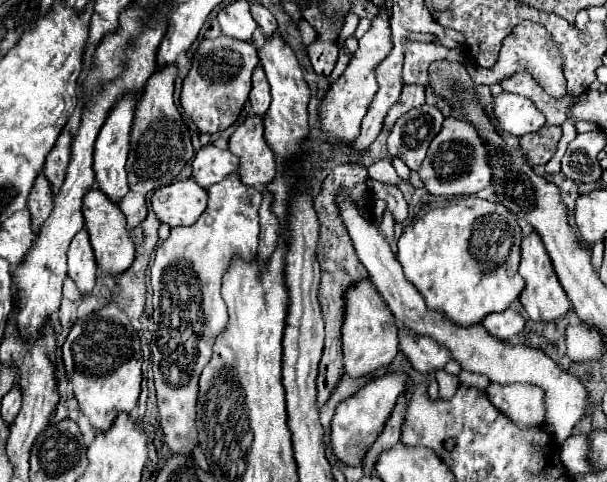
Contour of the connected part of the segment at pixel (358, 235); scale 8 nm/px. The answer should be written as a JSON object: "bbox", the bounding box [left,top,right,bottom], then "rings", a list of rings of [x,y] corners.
{"bbox":[337,191,587,445],"rings":[[[345,191],[337,193],[337,207],[339,207],[341,218],[355,245],[359,261],[365,265],[369,277],[373,279],[373,285],[381,293],[381,297],[387,301],[389,309],[393,315],[403,321],[411,331],[419,335],[429,335],[447,349],[451,349],[453,359],[461,363],[463,369],[483,373],[489,377],[489,381],[499,383],[499,385],[511,385],[511,383],[531,383],[539,385],[545,389],[545,407],[547,407],[547,423],[553,425],[557,443],[561,445],[569,435],[575,423],[585,415],[587,411],[587,389],[579,383],[577,377],[571,373],[563,371],[555,361],[545,355],[541,349],[531,349],[531,347],[519,347],[519,345],[507,345],[493,335],[485,333],[483,325],[471,325],[471,327],[457,327],[451,321],[447,321],[441,313],[427,309],[425,299],[421,293],[405,279],[401,263],[391,251],[391,245],[383,231],[375,227],[375,221],[367,219],[359,205],[352,201]]]}

